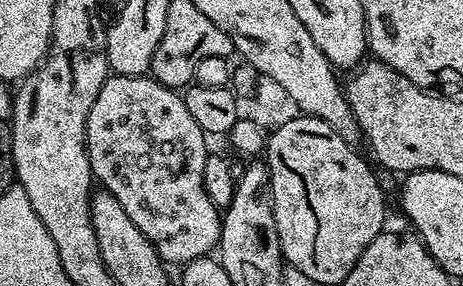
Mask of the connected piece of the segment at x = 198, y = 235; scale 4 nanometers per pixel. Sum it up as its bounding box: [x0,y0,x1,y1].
[85,75,223,267]

